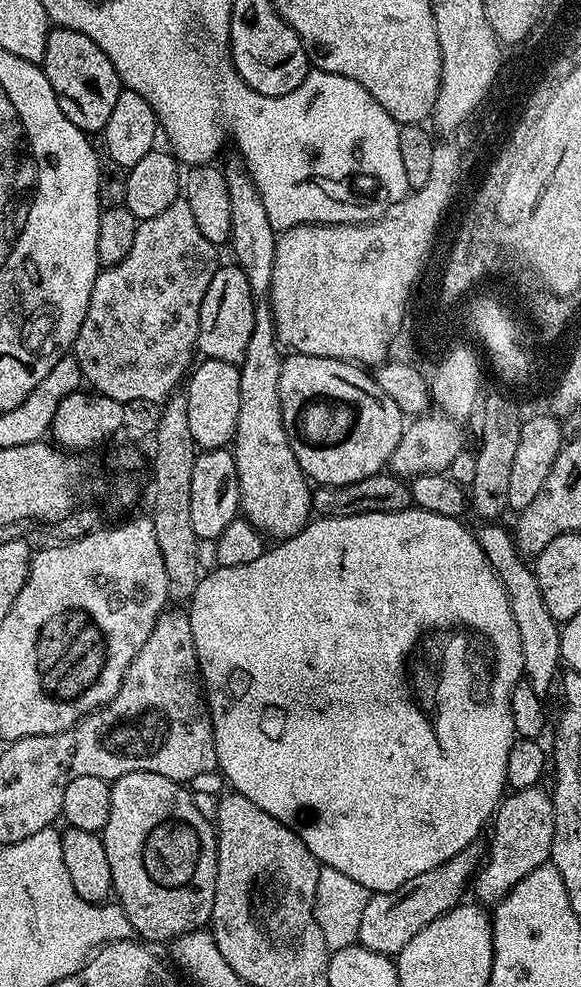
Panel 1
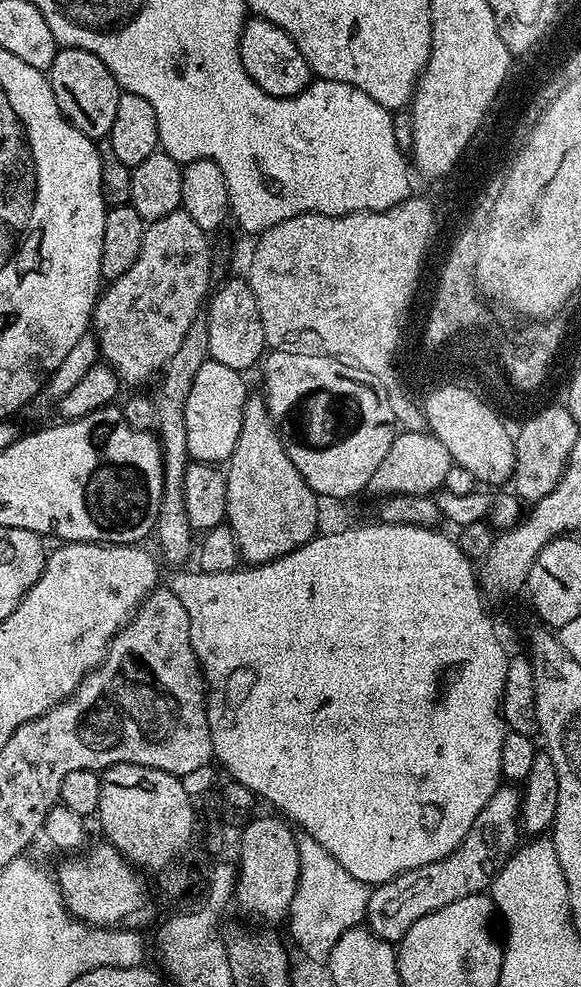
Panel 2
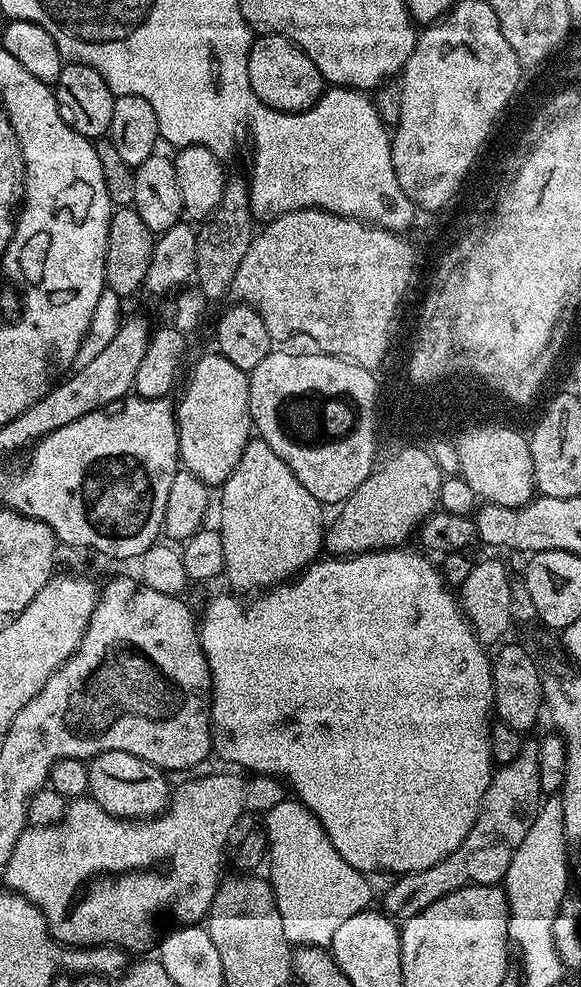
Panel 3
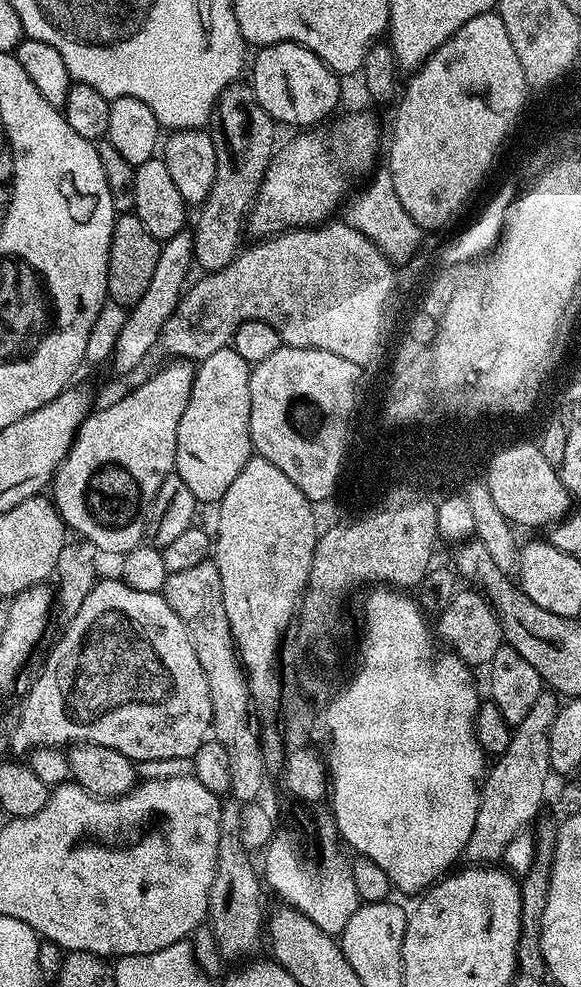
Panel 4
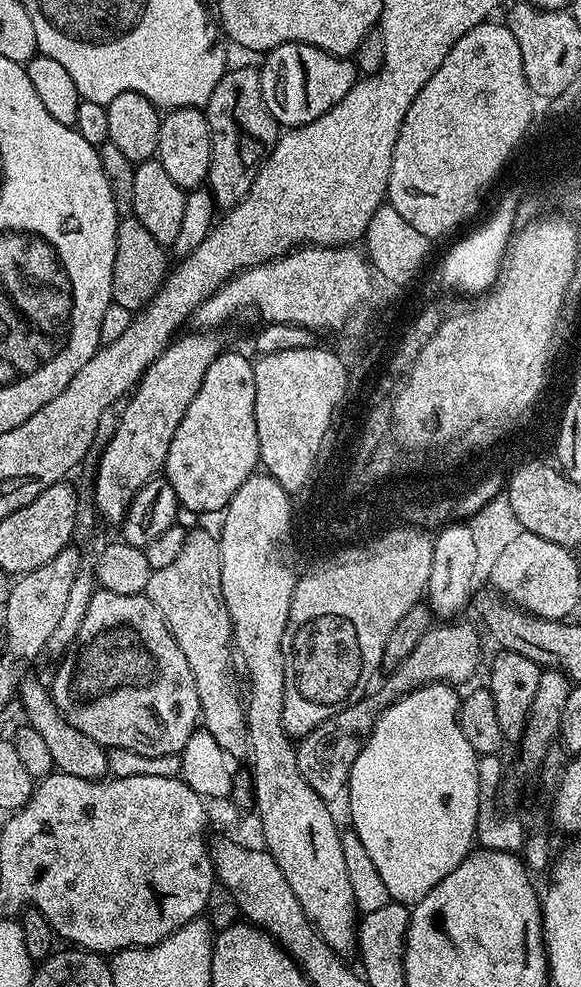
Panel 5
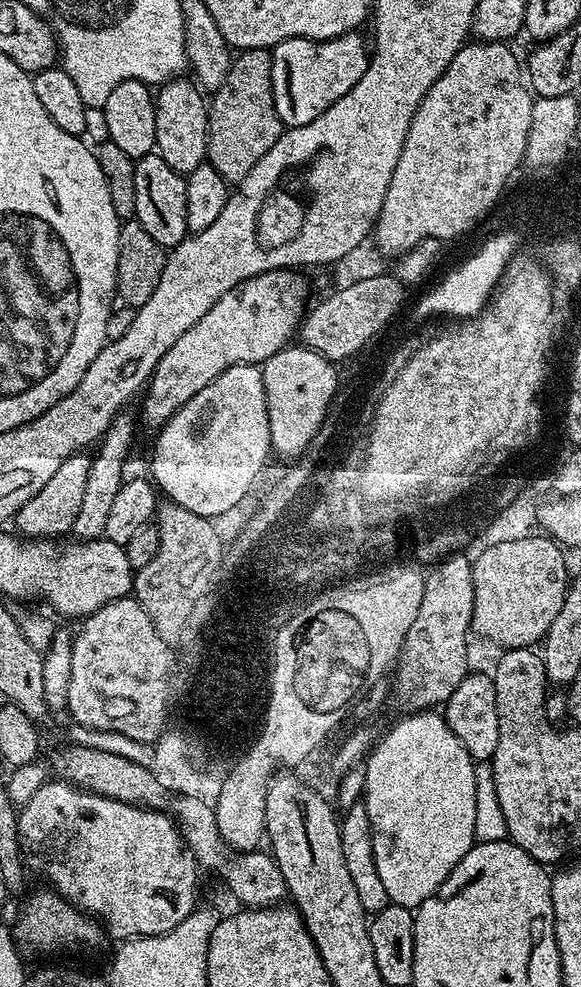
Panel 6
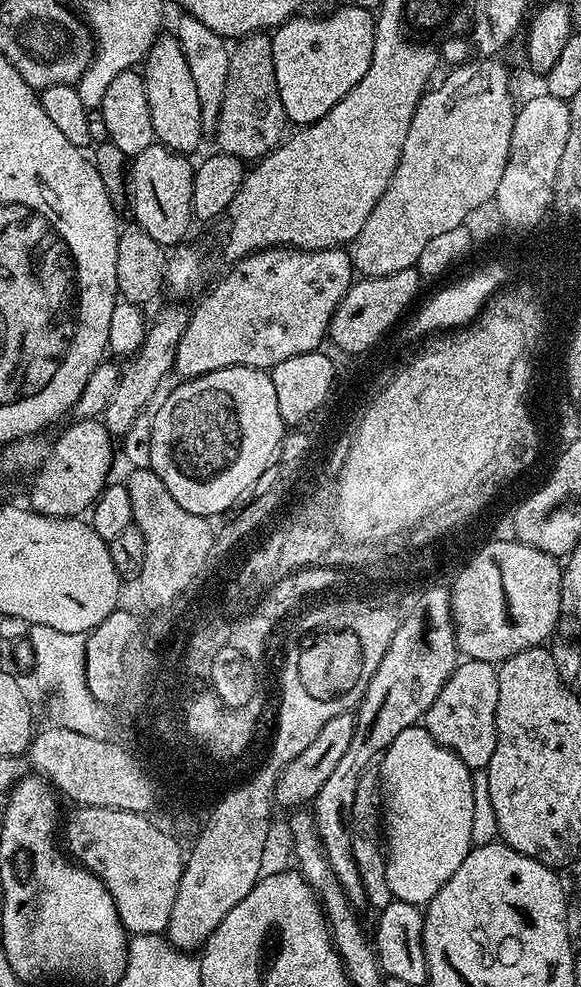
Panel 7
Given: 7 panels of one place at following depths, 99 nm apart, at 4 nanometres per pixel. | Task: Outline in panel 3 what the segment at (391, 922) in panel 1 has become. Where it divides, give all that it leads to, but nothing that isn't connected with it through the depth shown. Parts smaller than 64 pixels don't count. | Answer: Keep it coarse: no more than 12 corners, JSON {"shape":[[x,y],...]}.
{"shape":[[539,743],[493,771],[454,854],[393,879],[403,922],[468,884],[499,885],[540,813]]}

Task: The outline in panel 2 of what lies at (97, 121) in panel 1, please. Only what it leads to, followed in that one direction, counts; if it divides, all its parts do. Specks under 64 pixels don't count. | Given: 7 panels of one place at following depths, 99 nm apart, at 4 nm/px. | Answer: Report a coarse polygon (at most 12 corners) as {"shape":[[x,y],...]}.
{"shape":[[61,47],[47,70],[58,110],[100,142],[120,83],[90,50]]}

